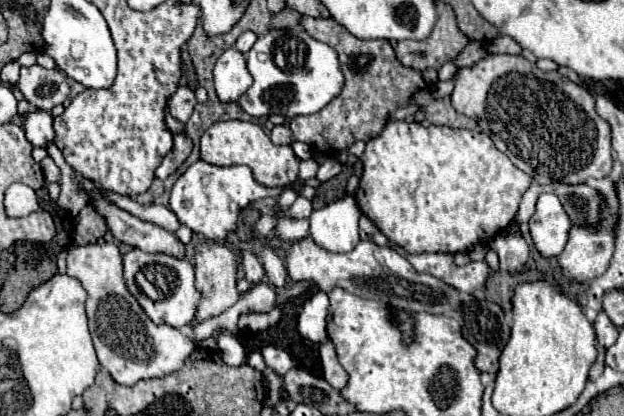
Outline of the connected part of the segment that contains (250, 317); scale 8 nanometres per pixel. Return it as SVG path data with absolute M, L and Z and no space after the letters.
M274 307L270 313L244 313L244 315L240 315L240 319L238 319L238 327L240 329L252 329L252 331L262 331L262 329L268 329L270 325L276 325L278 323L278 319L282 317L282 313L280 313L280 309L278 307Z

